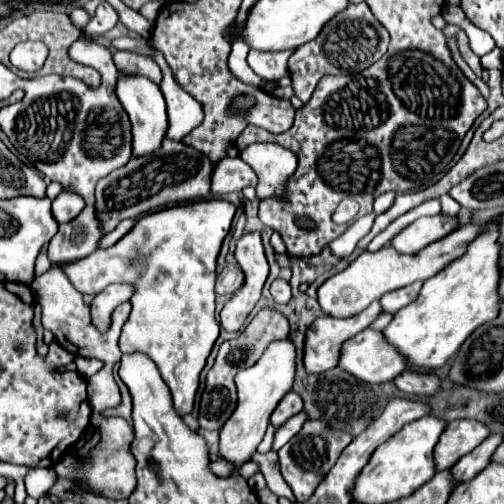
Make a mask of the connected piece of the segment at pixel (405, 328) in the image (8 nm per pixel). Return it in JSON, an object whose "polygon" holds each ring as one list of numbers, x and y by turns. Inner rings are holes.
{"polygon":[[492,220,488,222,488,226,476,236,476,240,472,240,466,248,466,252,458,258,452,260,444,270,440,270,438,274,434,274,432,278,428,278,420,290,420,296,404,306,402,310,396,312,394,320,390,322,390,326,384,330,384,336,390,344,394,344,408,360,410,366,420,368,420,370,436,370,440,366,444,366,450,358,456,356,456,352,460,350,460,346,464,344,464,340,484,322,490,322,498,316,500,312,500,296,498,296,498,284,500,284,500,230,498,230,498,222]]}

